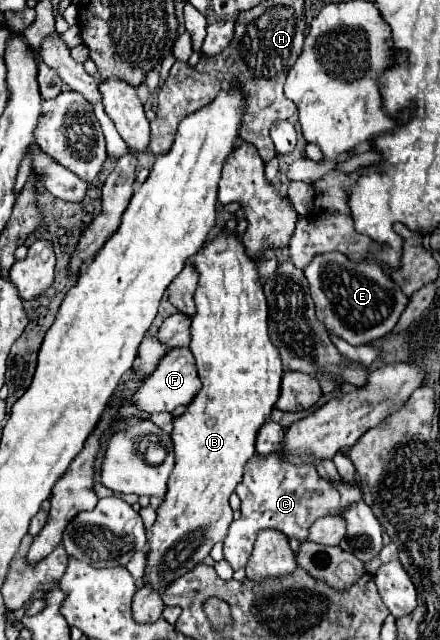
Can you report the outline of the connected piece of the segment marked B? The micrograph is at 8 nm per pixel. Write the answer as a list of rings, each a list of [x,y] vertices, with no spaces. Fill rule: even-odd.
[[[228,230],[218,232],[202,246],[202,250],[198,250],[192,264],[200,278],[194,294],[198,312],[192,320],[190,352],[194,354],[202,388],[188,404],[186,412],[174,418],[172,442],[176,452],[176,466],[168,480],[166,498],[156,510],[158,518],[150,530],[152,536],[148,540],[144,582],[160,594],[174,580],[178,580],[180,574],[186,574],[196,564],[200,564],[210,554],[214,544],[226,538],[232,524],[232,508],[228,498],[240,484],[246,462],[256,454],[256,434],[278,400],[280,378],[284,374],[278,350],[274,350],[274,344],[268,336],[268,306],[262,292],[260,274],[256,270],[258,266],[246,254],[238,236]]]

